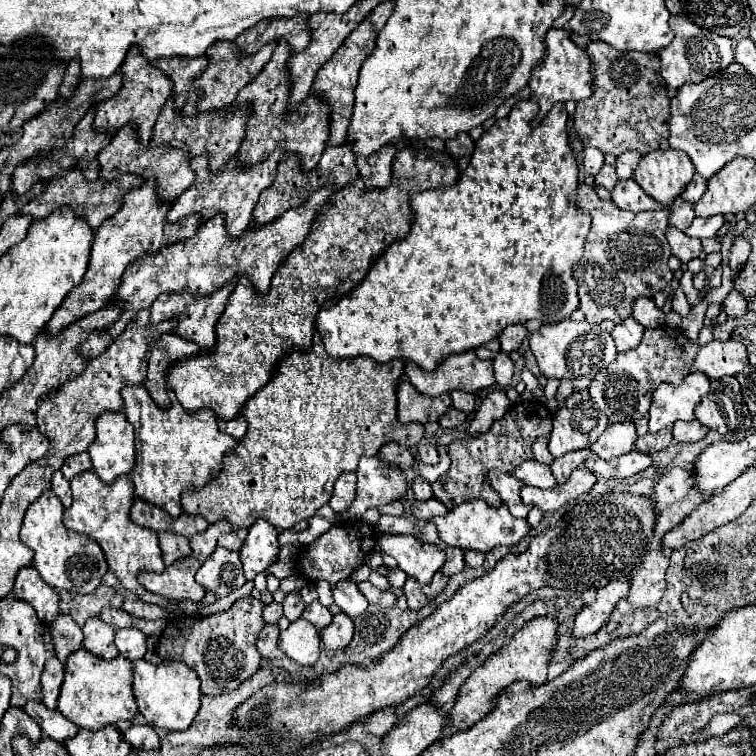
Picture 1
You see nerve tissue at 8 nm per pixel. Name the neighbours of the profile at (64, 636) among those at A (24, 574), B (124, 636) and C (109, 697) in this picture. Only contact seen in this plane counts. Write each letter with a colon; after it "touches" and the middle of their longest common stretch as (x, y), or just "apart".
A: touches (54, 618)
B: apart
C: touches (71, 653)

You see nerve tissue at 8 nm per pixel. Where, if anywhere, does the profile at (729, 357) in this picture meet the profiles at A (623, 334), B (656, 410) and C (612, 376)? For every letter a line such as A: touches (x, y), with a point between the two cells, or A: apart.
A: apart
B: touches (702, 372)
C: touches (693, 359)

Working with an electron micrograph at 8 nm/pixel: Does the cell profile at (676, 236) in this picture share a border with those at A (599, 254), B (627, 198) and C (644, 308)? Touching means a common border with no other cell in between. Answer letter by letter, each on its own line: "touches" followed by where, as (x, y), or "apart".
A: touches (667, 240)
B: apart
C: apart

